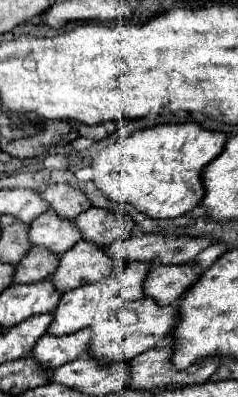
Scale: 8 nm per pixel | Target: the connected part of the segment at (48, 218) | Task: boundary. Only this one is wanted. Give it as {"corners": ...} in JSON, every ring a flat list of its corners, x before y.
{"corners":[[46,211,30,223,30,241,34,245,48,247,56,255,62,255,82,239,78,231,80,229,74,221,58,217,56,211]]}

